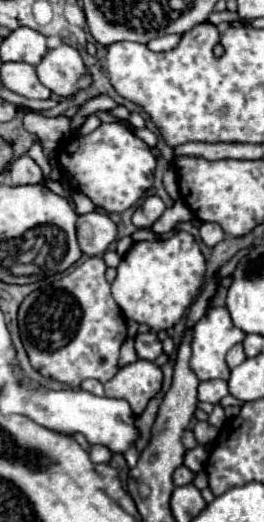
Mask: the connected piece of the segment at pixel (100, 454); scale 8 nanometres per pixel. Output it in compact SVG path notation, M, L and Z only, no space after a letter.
M90 445L90 459L94 463L108 463L112 457L110 449L104 447L104 445Z

